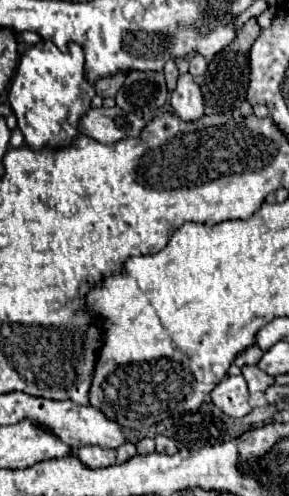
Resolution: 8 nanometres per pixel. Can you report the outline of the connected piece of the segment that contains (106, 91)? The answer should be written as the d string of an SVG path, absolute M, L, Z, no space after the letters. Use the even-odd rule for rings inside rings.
M115 74L115 76L109 76L109 78L97 80L93 84L93 88L101 98L113 98L117 94L117 90L123 86L123 80L125 80L125 74Z

